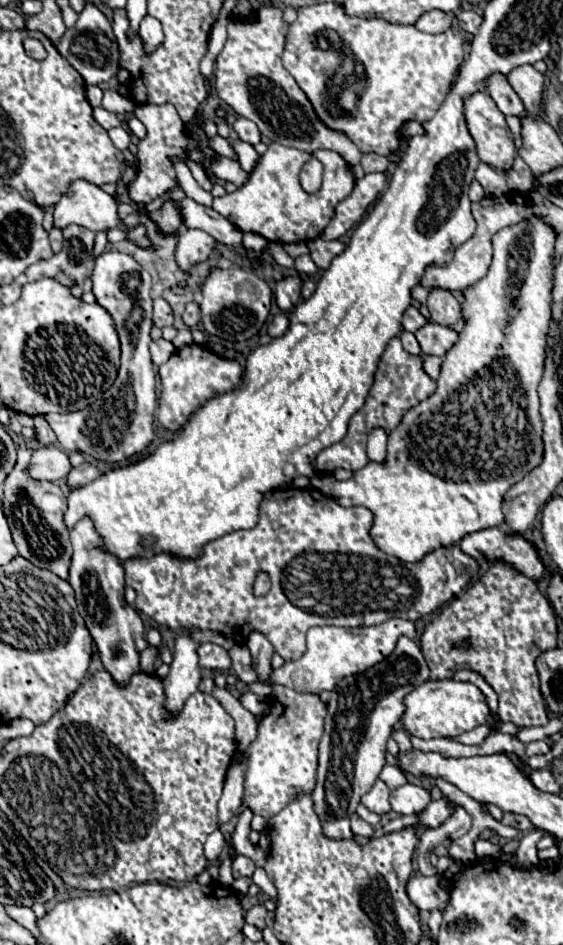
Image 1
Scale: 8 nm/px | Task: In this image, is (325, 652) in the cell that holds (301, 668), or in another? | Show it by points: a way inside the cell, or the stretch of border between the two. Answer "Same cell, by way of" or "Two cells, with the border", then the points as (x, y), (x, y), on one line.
Same cell, by way of (312, 656)

